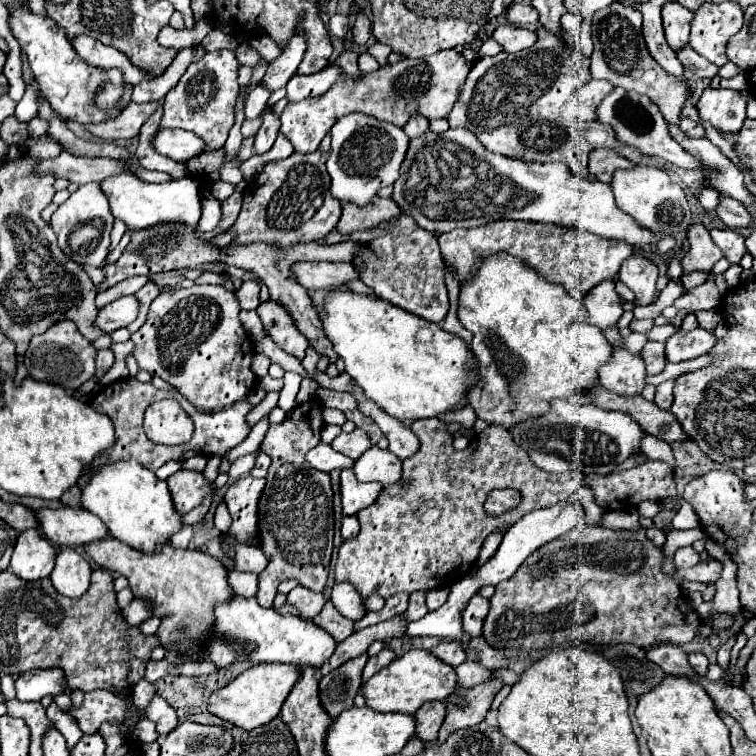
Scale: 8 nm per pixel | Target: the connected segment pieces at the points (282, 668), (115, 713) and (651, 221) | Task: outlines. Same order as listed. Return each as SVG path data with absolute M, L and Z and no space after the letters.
M258 663L250 669L246 669L244 673L240 673L226 687L214 691L214 695L210 695L210 699L208 699L208 709L216 717L250 731L250 729L256 729L260 725L270 723L274 717L280 715L280 707L284 705L286 697L290 695L292 687L296 685L298 679L300 679L300 669L294 665Z
M88 691L80 709L72 707L70 713L78 721L82 733L96 733L104 721L124 721L126 703L110 691Z
M636 165L632 169L618 169L612 177L612 189L616 197L616 205L632 215L642 227L648 227L660 235L682 235L690 225L690 207L686 195L678 183L670 179L670 175L658 167Z

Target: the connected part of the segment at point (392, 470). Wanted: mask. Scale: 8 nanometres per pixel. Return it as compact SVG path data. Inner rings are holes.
M370 447L368 451L364 451L364 455L356 459L352 469L358 481L378 481L386 487L400 479L402 461L390 451Z

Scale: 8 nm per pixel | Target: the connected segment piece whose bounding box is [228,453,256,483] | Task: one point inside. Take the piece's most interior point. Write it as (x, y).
(240, 467)

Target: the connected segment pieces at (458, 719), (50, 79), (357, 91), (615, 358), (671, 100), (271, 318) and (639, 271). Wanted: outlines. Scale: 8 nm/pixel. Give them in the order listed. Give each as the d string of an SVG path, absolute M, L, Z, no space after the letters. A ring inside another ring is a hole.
M490 679L490 681L486 681L474 689L458 687L446 699L448 713L446 713L446 719L440 727L440 735L436 741L444 743L444 739L450 737L454 731L478 725L486 717L490 705L494 701L494 695L502 689L502 685L504 683L498 679Z
M22 3L14 5L10 11L10 29L14 37L18 39L22 51L28 55L28 61L30 61L34 79L40 85L42 97L52 105L54 113L60 119L78 121L80 125L90 125L90 123L104 123L108 117L112 117L110 111L108 113L100 111L94 107L94 103L88 103L88 101L94 101L94 93L100 81L104 81L104 71L109 81L115 85L123 83L123 75L119 69L96 69L84 59L80 59L72 43L66 39L66 33L62 31L62 27L58 29L52 19L26 11Z
M448 49L424 59L400 59L394 65L364 73L358 79L342 75L342 79L338 79L338 83L334 83L334 87L330 87L330 91L326 91L324 95L288 103L286 113L282 113L280 117L280 129L292 141L298 153L314 153L336 119L348 113L360 111L364 115L388 121L396 127L404 127L414 115L422 115L428 121L446 119L462 91L462 83L466 81L468 71L470 65L466 63L466 59L462 59L462 55L454 49Z
M626 349L614 351L610 361L598 369L598 375L600 385L616 395L636 397L646 387L642 357L632 355Z
M612 3L610 7L604 7L594 13L592 19L592 77L594 79L606 79L614 87L624 87L636 93L644 93L650 97L662 111L664 119L670 125L680 125L680 111L690 97L690 85L682 87L682 83L674 83L654 59L650 59L650 53L646 51L646 43L642 39L642 15L640 11L626 7L622 3Z
M268 299L260 303L256 313L262 319L266 333L282 351L294 355L296 359L304 357L308 339L298 331L298 327L294 327L294 319L290 319L290 311L286 311L286 307Z
M632 255L622 263L622 269L618 273L620 281L634 291L638 305L648 305L656 297L656 279L658 279L658 265L642 255Z

